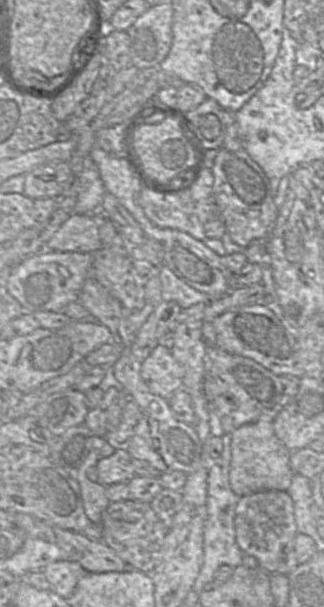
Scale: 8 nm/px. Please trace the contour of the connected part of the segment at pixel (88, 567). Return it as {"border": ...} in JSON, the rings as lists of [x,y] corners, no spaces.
{"border":[[[53,526],[56,544],[67,554],[67,560],[79,563],[87,572],[126,572],[136,570],[122,560],[102,540],[93,540],[81,533]]]}

